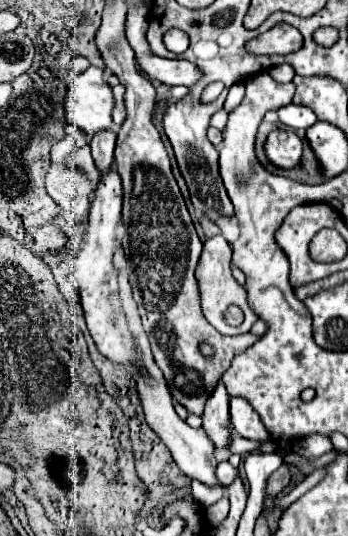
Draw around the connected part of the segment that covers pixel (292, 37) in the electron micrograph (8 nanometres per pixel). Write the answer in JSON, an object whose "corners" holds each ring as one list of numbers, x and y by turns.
{"corners":[[278,23,266,33,258,35,254,41,250,41,248,51,258,55,264,55,264,53,286,55,296,51,298,47,302,47,302,35,296,29,292,29,288,23]]}

